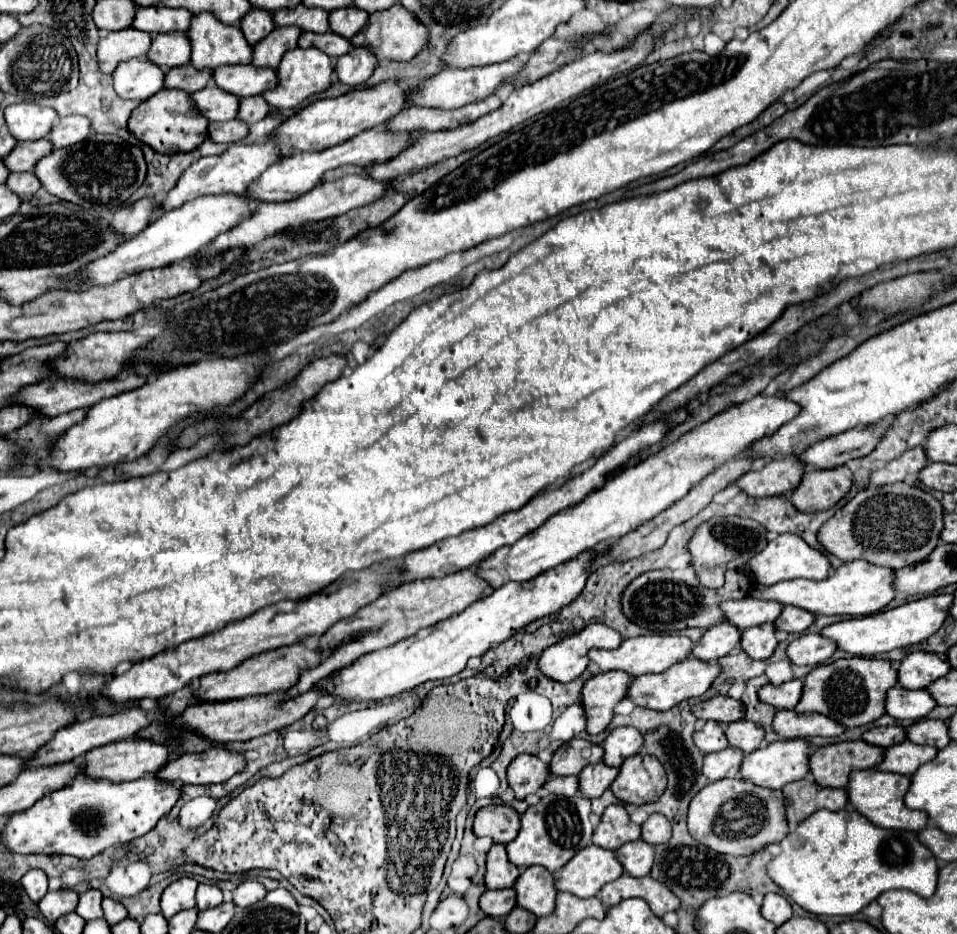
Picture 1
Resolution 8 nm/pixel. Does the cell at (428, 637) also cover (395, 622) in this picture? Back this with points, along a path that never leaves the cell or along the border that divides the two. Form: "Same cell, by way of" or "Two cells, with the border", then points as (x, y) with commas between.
Two cells, with the border (370, 653), (388, 648), (405, 638), (414, 636), (423, 628), (434, 626), (441, 622), (441, 620), (446, 620), (460, 613)

